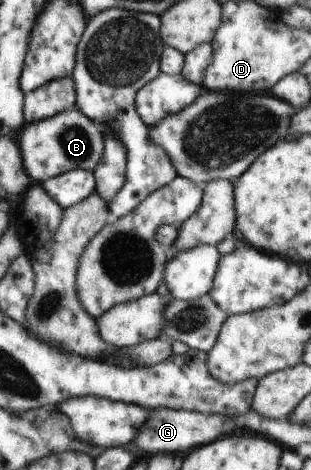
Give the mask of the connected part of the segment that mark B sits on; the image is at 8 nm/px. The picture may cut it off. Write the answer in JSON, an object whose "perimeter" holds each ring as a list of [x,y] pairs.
{"perimeter":[[[76,107],[71,111],[58,113],[50,119],[25,124],[18,131],[16,141],[22,151],[20,155],[22,155],[24,169],[30,175],[29,179],[42,184],[48,179],[74,169],[93,171],[104,151],[101,127],[102,125],[88,119]]]}

